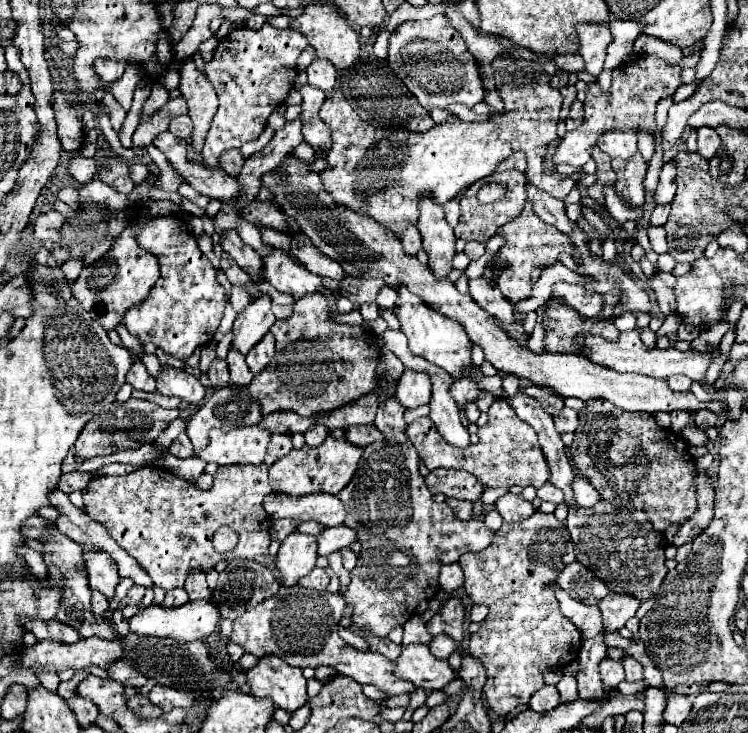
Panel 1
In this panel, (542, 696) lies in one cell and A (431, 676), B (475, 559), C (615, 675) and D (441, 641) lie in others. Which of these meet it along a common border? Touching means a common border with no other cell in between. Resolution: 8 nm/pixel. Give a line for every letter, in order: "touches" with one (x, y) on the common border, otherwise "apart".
A: apart
B: touches (533, 694)
C: apart
D: apart

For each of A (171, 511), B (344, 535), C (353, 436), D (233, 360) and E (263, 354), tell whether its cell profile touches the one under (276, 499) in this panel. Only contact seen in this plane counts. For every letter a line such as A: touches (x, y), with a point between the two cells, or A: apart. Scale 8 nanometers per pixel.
A: touches (263, 507)
B: touches (334, 526)
C: apart
D: apart
E: apart

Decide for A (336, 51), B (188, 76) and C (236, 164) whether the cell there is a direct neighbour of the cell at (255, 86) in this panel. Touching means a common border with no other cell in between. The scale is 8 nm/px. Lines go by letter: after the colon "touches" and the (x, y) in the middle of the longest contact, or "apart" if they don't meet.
A: touches (301, 34)
B: touches (216, 106)
C: touches (225, 151)

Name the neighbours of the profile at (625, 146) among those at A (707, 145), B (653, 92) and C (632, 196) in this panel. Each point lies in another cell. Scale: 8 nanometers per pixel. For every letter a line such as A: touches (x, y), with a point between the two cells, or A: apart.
A: apart
B: touches (615, 128)
C: touches (622, 158)

